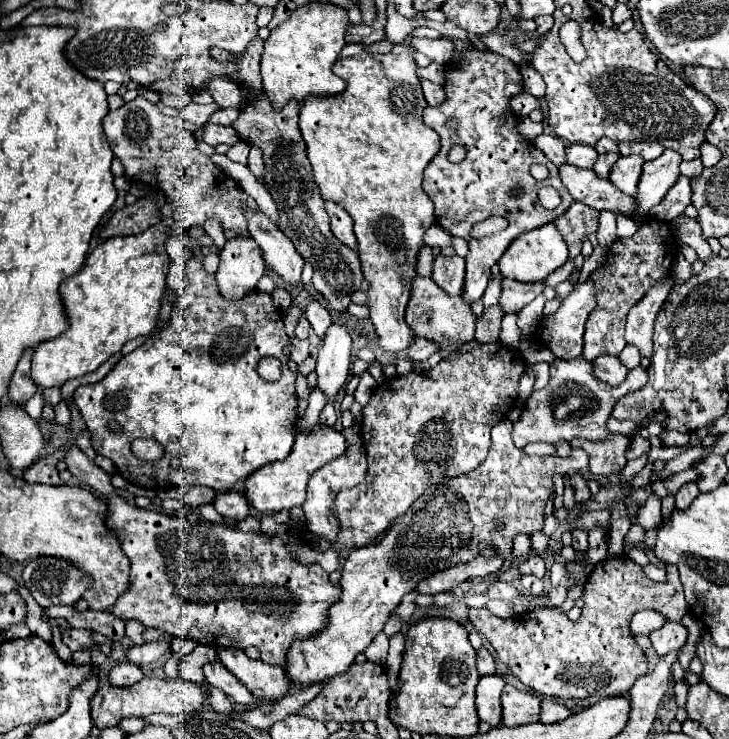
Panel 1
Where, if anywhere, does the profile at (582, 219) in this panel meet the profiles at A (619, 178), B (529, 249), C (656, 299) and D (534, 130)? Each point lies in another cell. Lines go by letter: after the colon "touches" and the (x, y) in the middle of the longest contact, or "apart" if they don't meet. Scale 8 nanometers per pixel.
A: apart
B: touches (562, 237)
C: apart
D: apart

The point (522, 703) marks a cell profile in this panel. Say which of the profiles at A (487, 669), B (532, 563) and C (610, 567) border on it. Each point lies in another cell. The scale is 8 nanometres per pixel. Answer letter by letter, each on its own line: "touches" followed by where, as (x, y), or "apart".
A: apart
B: apart
C: touches (535, 692)

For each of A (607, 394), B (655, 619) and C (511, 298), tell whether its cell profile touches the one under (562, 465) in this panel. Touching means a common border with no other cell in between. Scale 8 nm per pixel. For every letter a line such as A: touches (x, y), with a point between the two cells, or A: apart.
A: touches (512, 439)
B: apart
C: apart

